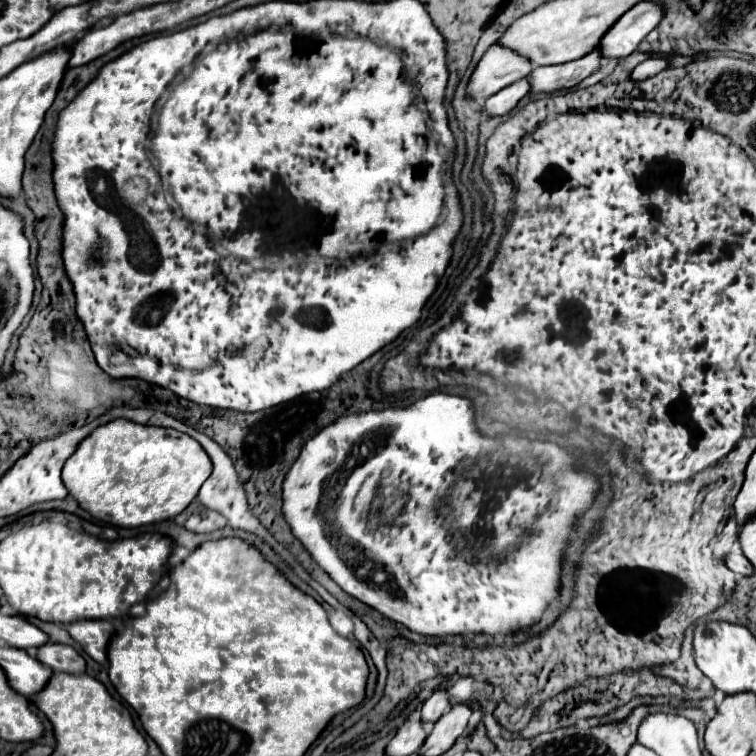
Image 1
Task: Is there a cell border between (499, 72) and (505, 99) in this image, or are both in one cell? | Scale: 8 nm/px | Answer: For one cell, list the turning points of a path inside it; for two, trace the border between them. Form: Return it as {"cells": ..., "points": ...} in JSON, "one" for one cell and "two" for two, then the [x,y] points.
{"cells":"two","points":[[483,102],[487,98],[493,97],[500,89],[506,88],[508,85],[527,77]]}

